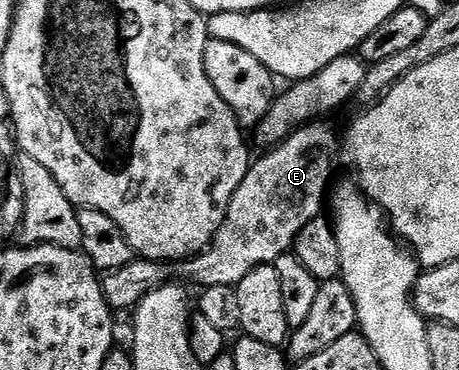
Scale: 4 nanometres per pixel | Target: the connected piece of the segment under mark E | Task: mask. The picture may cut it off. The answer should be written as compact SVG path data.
M311 123L294 130L289 137L273 146L262 158L255 160L251 164L248 175L236 187L236 195L232 195L232 203L228 203L228 215L224 223L220 223L220 231L216 231L214 242L204 253L198 254L193 259L187 259L181 263L159 263L156 261L144 261L135 259L120 267L116 271L105 274L101 278L102 294L106 297L111 310L118 309L133 310L146 295L156 291L162 286L169 286L171 282L189 283L188 281L199 281L202 289L208 287L237 287L240 279L248 275L261 265L273 265L274 260L280 255L291 252L294 247L294 240L298 237L298 232L312 219L316 219L324 209L324 198L328 193L328 186L331 184L330 172L334 165L330 160L334 157L334 152L339 152L340 137L334 134L334 129L324 123Z

